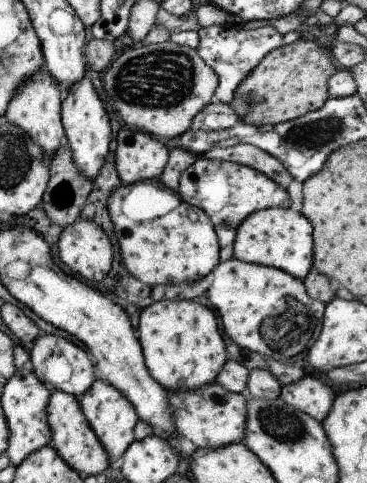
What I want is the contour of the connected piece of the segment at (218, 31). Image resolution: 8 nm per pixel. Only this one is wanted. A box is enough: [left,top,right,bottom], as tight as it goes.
[197,25,283,104]

